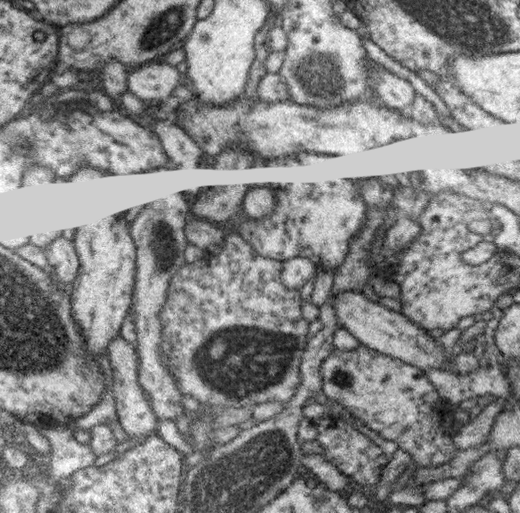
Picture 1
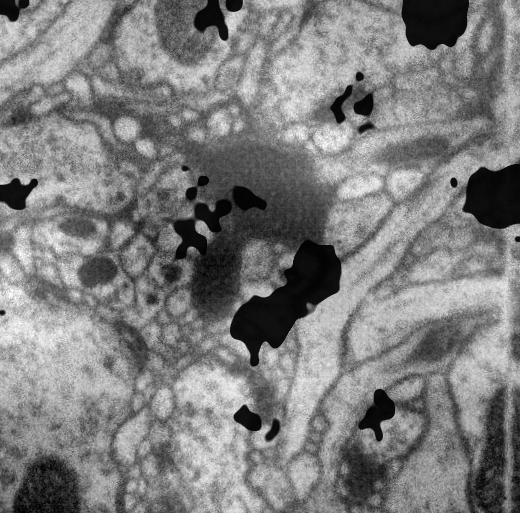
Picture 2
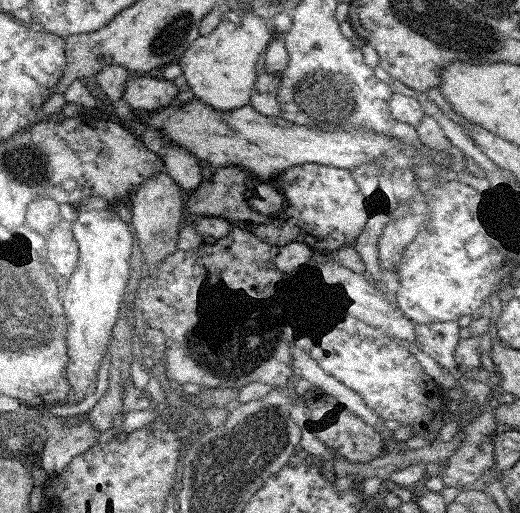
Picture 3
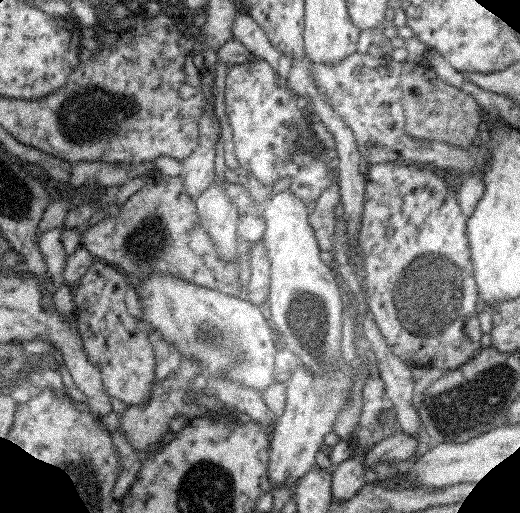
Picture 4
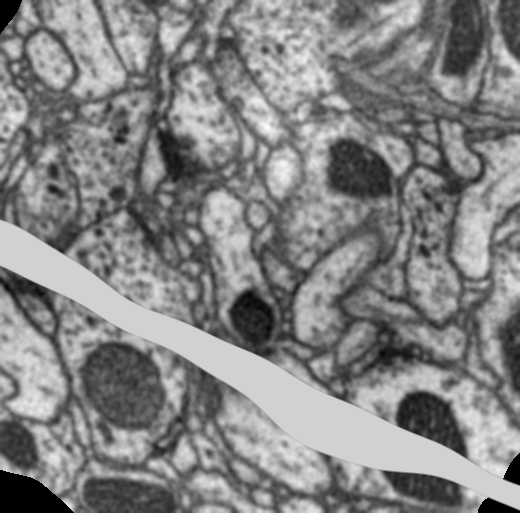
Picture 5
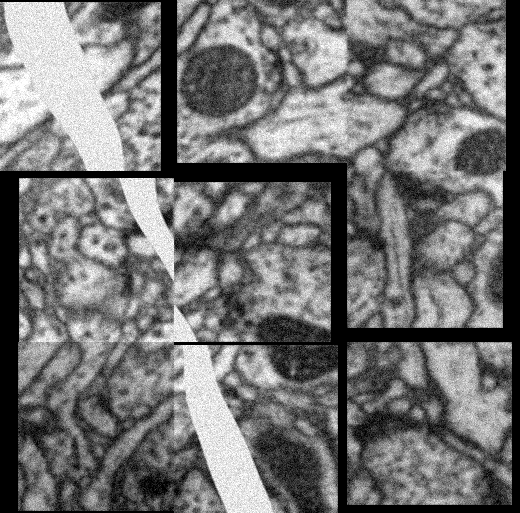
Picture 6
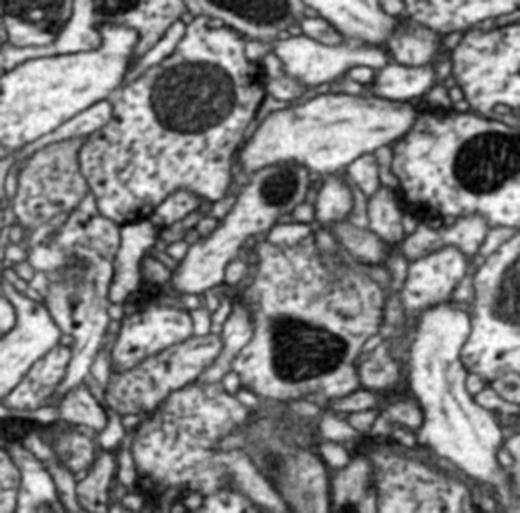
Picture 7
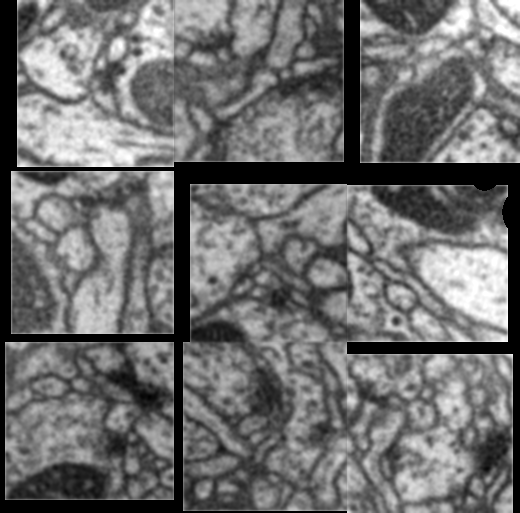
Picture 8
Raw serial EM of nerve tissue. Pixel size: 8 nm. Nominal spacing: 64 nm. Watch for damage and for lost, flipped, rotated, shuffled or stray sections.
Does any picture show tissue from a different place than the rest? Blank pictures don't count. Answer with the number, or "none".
2

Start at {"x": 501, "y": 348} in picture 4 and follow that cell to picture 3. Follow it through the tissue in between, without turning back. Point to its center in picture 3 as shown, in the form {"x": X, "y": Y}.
{"x": 415, "y": 26}

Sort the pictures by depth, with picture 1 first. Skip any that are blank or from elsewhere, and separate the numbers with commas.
1, 3, 8, 6, 7, 5, 4

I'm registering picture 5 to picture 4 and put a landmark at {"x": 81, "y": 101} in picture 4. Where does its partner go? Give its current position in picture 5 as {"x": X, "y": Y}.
{"x": 353, "y": 13}

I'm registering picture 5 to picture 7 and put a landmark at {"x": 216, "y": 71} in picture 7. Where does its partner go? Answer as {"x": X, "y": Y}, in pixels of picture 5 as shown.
{"x": 132, "y": 421}

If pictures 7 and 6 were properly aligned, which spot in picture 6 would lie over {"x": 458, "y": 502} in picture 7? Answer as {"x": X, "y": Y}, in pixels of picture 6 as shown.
{"x": 472, "y": 486}

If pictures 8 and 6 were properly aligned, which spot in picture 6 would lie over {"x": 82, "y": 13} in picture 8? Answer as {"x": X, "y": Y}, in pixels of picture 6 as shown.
{"x": 297, "y": 5}

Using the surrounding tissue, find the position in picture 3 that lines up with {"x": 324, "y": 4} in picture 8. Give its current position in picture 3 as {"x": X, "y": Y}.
{"x": 154, "y": 356}

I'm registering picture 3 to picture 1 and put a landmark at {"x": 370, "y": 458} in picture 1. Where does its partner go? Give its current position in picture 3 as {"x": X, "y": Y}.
{"x": 366, "y": 437}

